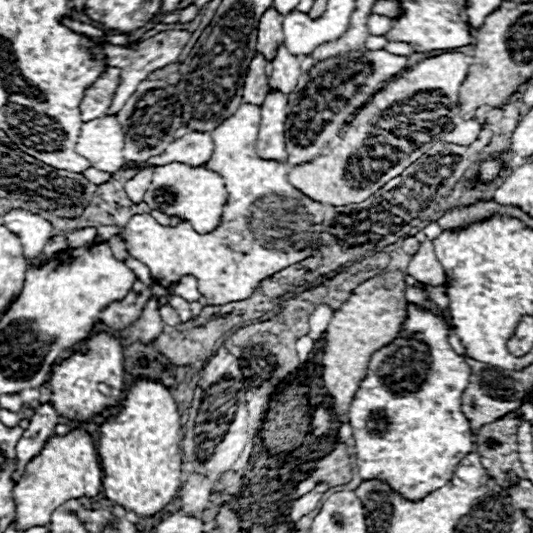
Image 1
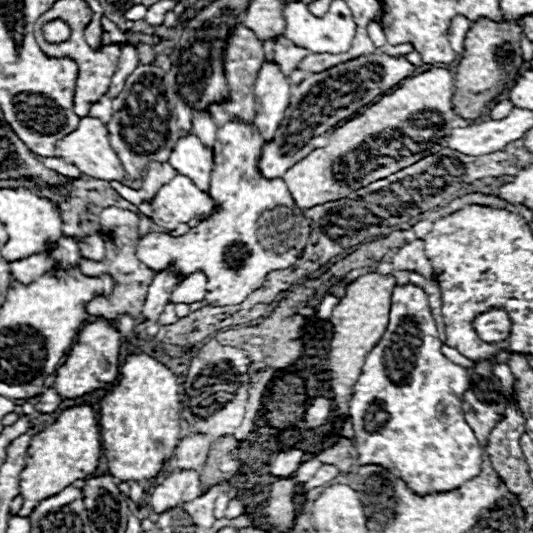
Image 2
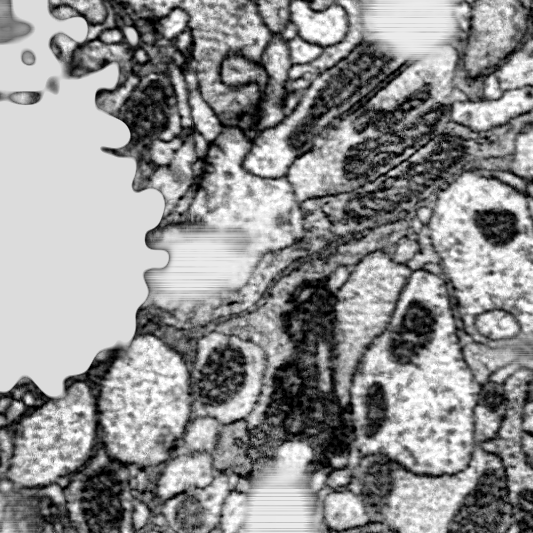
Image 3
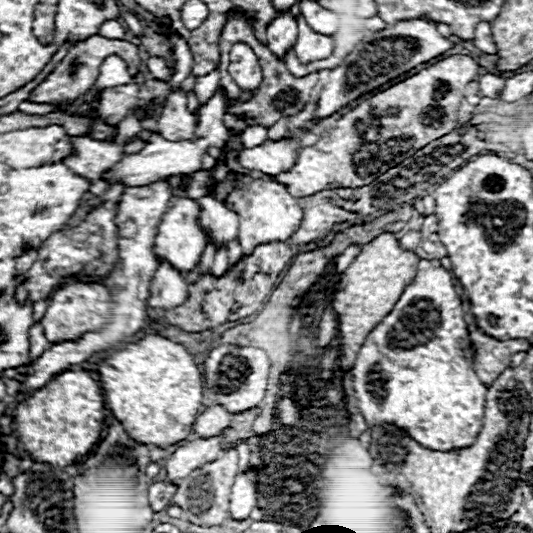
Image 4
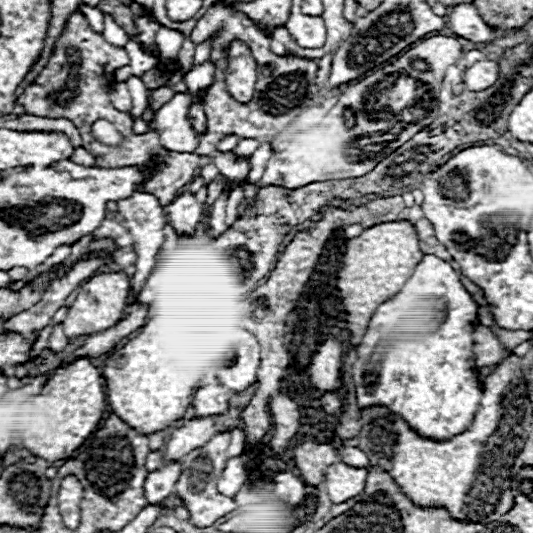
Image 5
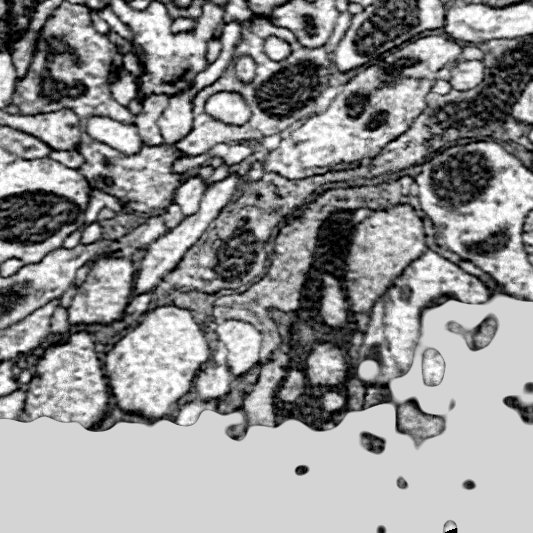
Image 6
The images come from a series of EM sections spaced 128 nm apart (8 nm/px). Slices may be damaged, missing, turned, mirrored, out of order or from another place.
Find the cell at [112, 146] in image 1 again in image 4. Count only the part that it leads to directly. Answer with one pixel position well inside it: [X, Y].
[23, 148]

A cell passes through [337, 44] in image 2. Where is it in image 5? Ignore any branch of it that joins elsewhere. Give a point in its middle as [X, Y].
[312, 5]

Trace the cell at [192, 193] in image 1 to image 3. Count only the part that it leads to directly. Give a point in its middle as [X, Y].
[168, 184]

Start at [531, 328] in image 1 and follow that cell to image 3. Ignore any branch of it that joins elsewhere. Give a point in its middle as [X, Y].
[495, 325]

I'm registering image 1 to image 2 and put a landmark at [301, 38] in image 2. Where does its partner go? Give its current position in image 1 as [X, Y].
[297, 31]

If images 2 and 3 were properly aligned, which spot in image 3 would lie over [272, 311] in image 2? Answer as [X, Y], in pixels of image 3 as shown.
[273, 305]

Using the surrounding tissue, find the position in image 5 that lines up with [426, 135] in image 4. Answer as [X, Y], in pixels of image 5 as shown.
[416, 131]

